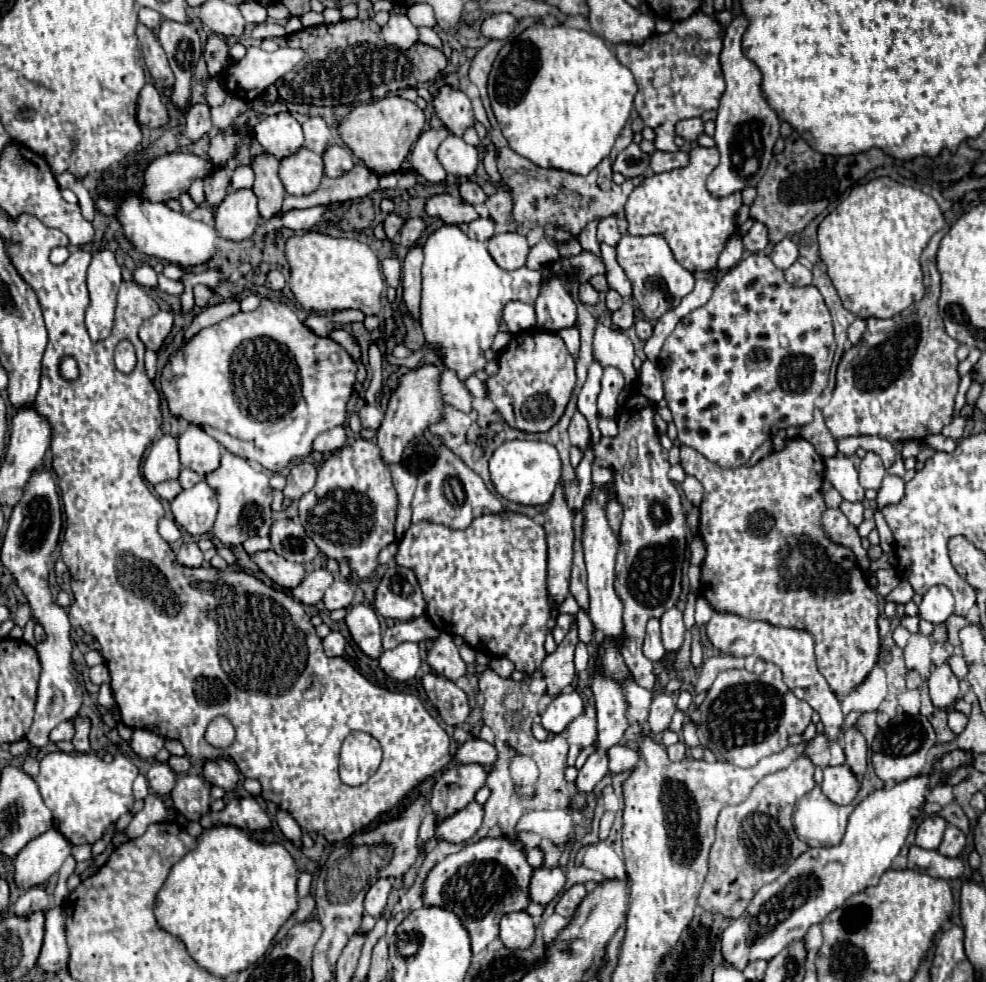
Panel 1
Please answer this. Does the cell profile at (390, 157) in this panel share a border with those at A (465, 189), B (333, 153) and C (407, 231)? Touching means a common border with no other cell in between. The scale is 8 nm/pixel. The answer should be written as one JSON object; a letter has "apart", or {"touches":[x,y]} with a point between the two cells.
{"A":"apart","B":{"touches":[347,148]},"C":"apart"}

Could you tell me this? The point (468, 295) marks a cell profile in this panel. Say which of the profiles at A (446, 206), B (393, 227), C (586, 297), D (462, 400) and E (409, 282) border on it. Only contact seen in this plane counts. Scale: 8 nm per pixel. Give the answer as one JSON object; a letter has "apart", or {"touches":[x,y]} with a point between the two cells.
{"A":{"touches":[451,224]},"B":"apart","C":"apart","D":{"touches":[455,374]},"E":{"touches":[421,282]}}

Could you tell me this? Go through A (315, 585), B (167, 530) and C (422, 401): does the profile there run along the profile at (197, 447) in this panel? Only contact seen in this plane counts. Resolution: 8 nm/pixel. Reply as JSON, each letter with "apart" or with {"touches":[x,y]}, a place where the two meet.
{"A":"apart","B":"apart","C":"apart"}

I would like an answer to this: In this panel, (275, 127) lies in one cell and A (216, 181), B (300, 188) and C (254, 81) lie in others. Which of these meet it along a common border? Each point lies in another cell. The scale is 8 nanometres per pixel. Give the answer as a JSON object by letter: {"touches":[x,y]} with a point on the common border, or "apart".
{"A":"apart","B":{"touches":[290,155]},"C":"apart"}

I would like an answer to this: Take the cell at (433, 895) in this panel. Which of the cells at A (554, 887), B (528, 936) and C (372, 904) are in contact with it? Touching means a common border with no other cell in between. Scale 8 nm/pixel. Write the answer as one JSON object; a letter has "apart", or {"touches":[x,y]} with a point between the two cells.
{"A":{"touches":[529,885]},"B":{"touches":[503,915]},"C":"apart"}

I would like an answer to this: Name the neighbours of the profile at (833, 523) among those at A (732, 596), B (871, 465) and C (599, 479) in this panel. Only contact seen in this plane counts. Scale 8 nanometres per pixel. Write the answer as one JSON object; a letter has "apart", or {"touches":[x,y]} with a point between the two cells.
{"A":{"touches":[840,543]},"B":"apart","C":"apart"}

